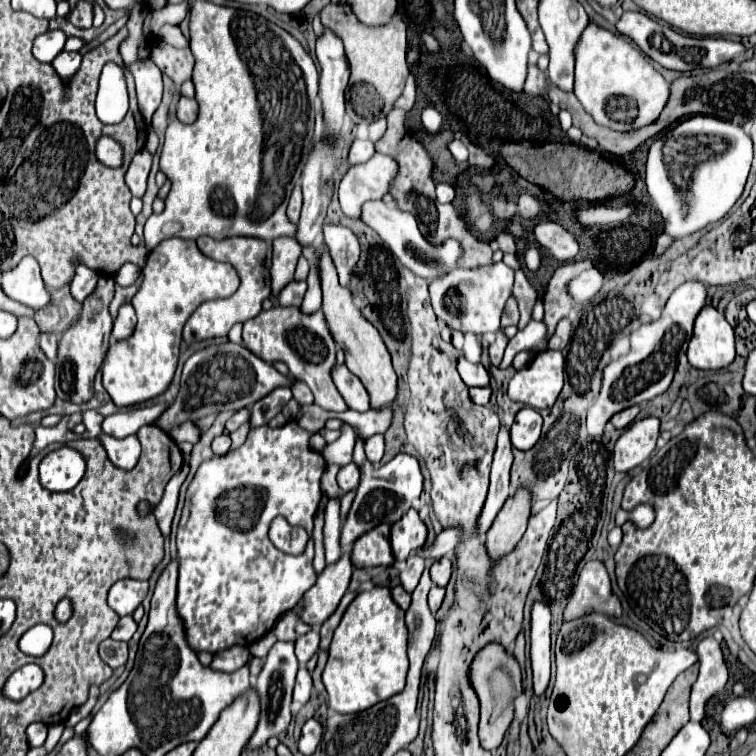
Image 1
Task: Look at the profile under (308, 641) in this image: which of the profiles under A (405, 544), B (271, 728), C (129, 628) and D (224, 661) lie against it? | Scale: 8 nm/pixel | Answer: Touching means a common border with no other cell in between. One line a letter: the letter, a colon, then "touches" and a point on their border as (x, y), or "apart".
A: apart
B: touches (295, 654)
C: apart
D: apart

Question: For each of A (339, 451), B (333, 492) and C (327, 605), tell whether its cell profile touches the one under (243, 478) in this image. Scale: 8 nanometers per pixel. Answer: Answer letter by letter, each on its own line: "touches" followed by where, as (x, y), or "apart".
A: touches (324, 458)
B: touches (320, 479)
C: touches (306, 591)

